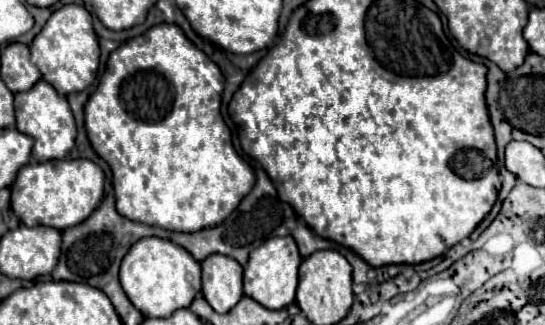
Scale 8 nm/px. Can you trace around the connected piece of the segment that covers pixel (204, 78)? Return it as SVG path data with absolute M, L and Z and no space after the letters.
M175 24L153 26L145 34L127 40L123 46L119 46L115 52L111 52L111 56L107 60L107 70L99 80L97 92L85 104L85 128L87 128L87 136L89 136L91 146L113 170L113 190L115 190L119 214L123 214L129 220L143 222L149 226L159 226L159 228L173 230L173 232L197 232L197 230L221 224L239 206L239 202L253 188L255 174L253 174L251 166L243 158L239 158L235 148L233 148L231 132L229 132L229 128L227 128L227 124L219 112L221 94L223 94L223 74L221 74L219 66L213 60L209 60L209 56L205 52L201 52L191 40L187 40L183 30Z

